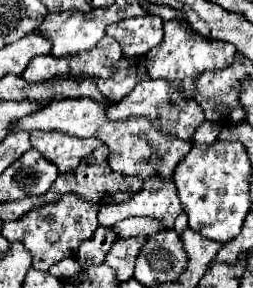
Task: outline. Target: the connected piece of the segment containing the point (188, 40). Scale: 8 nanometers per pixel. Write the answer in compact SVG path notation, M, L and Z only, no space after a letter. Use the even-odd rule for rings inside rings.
M170 19L164 23L164 39L156 49L150 49L146 53L146 69L152 79L168 79L174 81L184 89L184 95L190 97L194 91L194 81L204 71L216 71L226 69L232 65L232 57L236 53L234 45L228 45L224 41L210 41L206 37L200 37L194 29L190 29L188 23Z

